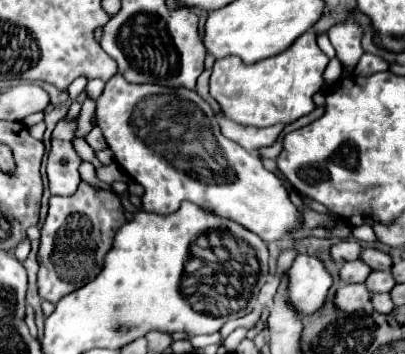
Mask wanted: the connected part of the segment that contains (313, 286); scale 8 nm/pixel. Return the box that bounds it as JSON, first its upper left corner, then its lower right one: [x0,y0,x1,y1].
[287,255,333,315]

